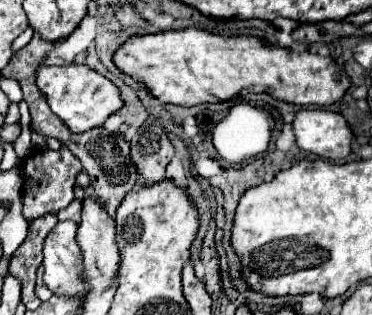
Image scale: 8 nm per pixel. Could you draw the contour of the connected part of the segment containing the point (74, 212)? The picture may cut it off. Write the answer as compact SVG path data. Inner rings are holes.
M75 199L67 209L61 209L59 213L57 213L57 217L63 221L63 219L73 219L73 221L77 221L77 225L81 223L81 201L79 199Z

